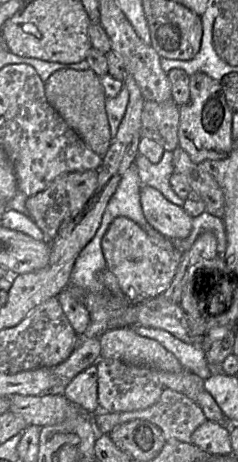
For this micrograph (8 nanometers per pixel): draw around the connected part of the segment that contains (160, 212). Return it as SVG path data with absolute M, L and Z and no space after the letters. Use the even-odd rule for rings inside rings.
M142 185L140 203L147 222L163 236L183 239L190 234L193 218L182 207L167 200L157 189Z

